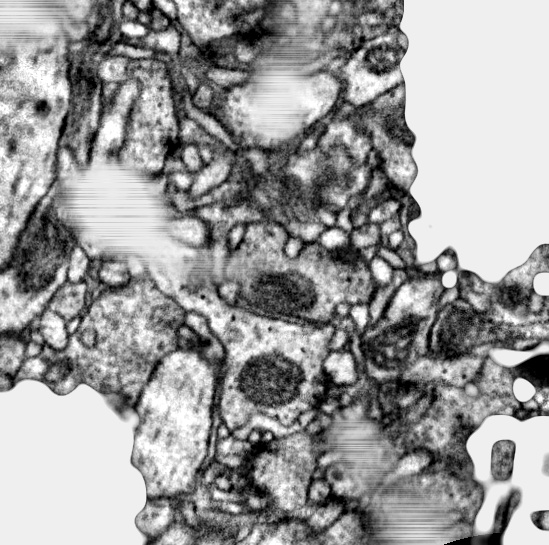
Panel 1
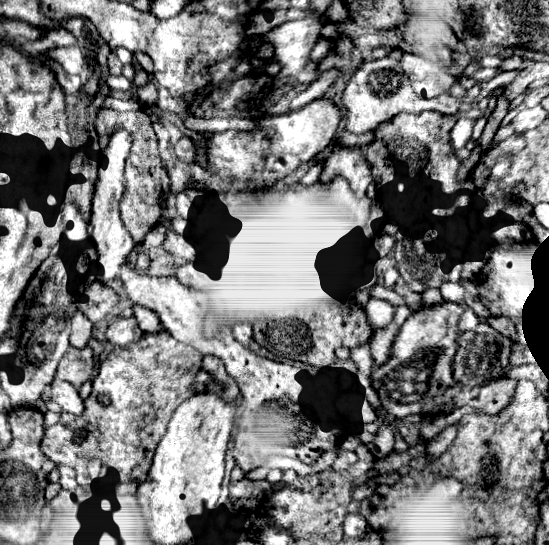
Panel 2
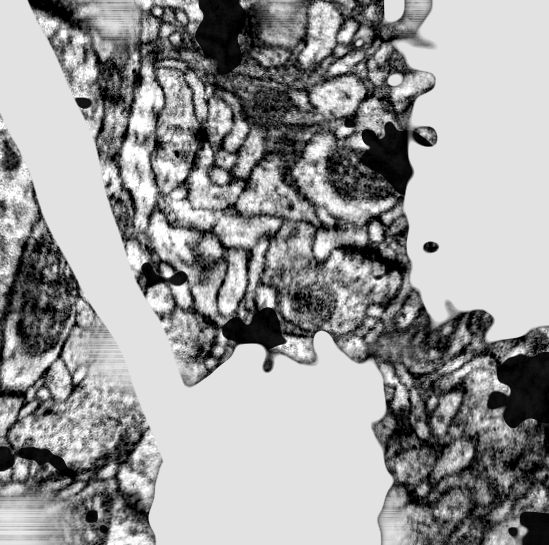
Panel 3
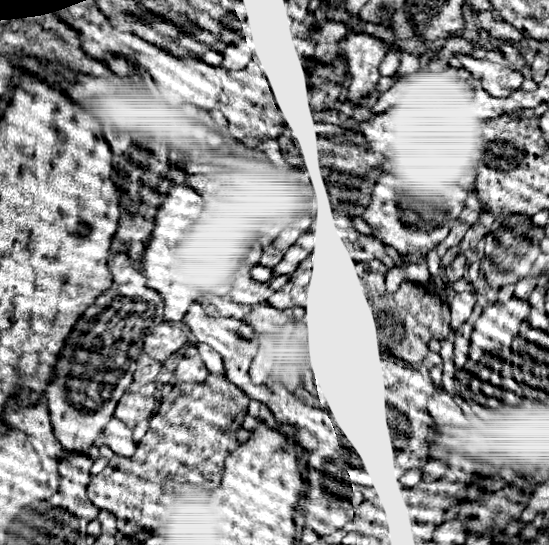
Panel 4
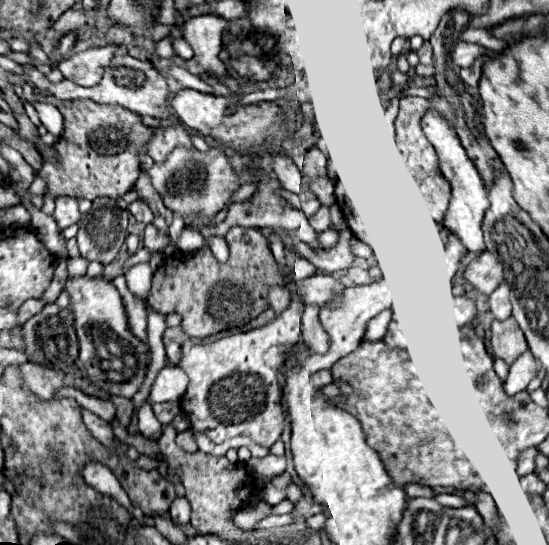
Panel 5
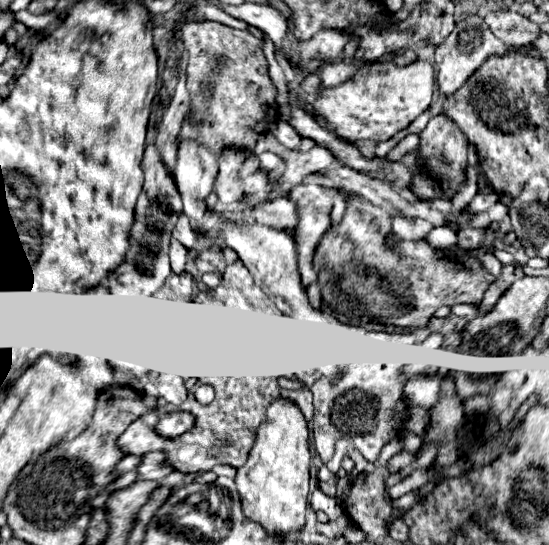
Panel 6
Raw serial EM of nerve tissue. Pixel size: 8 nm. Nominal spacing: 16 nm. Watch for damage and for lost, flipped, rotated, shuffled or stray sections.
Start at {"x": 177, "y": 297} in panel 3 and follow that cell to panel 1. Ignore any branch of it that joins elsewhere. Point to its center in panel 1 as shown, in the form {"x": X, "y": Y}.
{"x": 138, "y": 268}

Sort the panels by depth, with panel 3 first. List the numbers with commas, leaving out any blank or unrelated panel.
3, 4, 5, 2, 1, 6

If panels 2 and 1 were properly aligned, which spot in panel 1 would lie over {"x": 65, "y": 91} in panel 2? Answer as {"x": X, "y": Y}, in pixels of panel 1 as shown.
{"x": 70, "y": 37}

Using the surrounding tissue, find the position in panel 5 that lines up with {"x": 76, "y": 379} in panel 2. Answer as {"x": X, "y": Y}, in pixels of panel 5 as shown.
{"x": 509, "y": 355}

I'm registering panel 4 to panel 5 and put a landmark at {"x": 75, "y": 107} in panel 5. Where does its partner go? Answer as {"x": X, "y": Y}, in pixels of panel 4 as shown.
{"x": 522, "y": 117}

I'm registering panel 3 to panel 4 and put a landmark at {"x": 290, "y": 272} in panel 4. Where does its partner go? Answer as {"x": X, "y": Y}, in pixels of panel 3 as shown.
{"x": 246, "y": 178}

